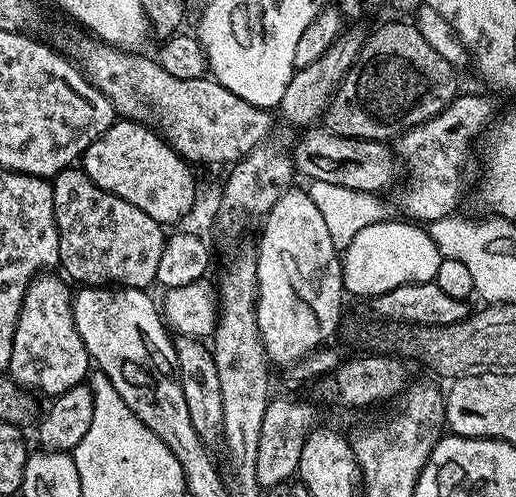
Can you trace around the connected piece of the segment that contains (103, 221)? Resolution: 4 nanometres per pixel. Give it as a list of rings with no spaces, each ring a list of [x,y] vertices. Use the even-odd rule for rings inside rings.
[[[77,166],[64,168],[52,180],[54,216],[58,230],[58,262],[76,284],[87,287],[117,285],[149,288],[156,280],[160,253],[168,235],[163,224],[128,201],[96,186]]]

